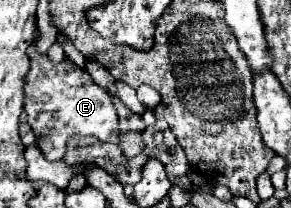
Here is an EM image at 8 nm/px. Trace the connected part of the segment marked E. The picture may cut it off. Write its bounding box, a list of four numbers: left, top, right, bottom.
[24,41,120,161]

